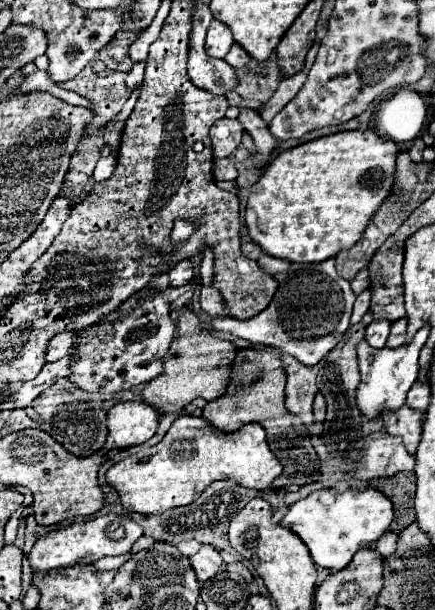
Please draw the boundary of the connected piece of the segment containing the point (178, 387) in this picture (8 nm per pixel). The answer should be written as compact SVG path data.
M182 309L180 313L174 315L176 319L176 341L172 341L170 345L170 351L168 351L168 357L164 359L164 375L148 381L142 389L142 399L150 405L154 405L158 409L158 413L172 413L172 411L178 411L182 407L186 407L190 401L194 401L196 397L202 397L206 401L212 401L220 395L226 393L226 387L230 385L230 379L232 379L232 363L236 359L236 345L230 343L230 341L224 341L220 337L214 337L210 335L210 329L202 325L202 321L188 309Z

